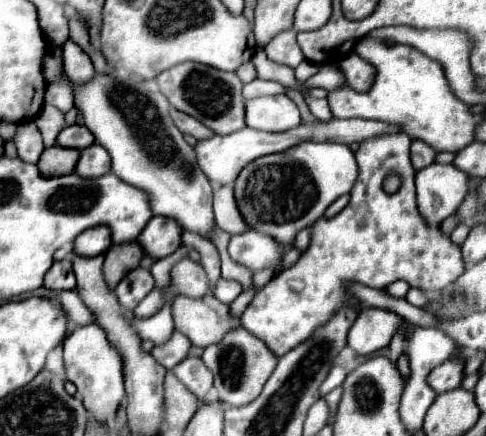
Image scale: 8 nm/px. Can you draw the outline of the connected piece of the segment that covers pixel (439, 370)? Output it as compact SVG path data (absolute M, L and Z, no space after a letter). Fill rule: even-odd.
M461 354L449 358L447 362L443 362L441 366L437 366L429 374L429 386L437 394L459 388L461 386L461 380L463 380L463 366L465 366L465 362L461 360Z

